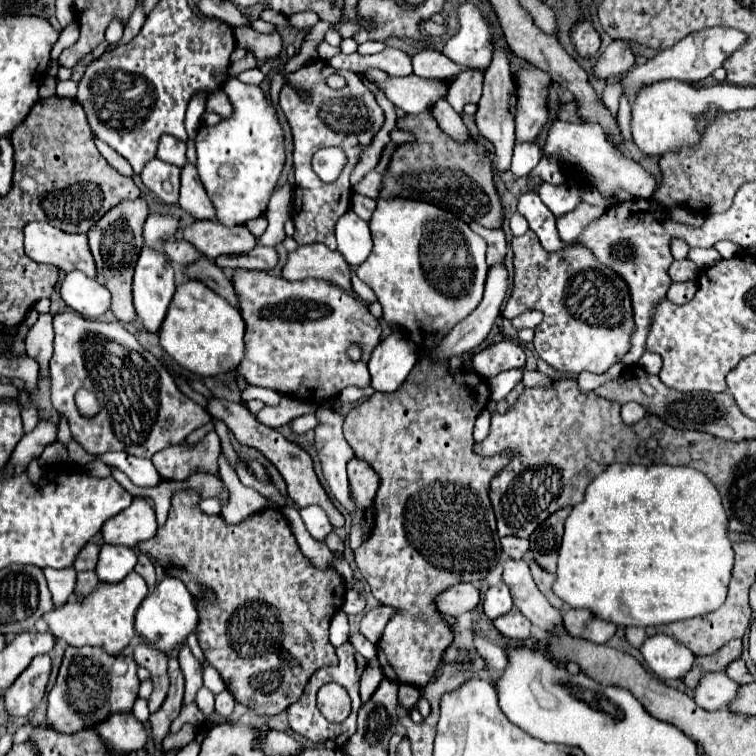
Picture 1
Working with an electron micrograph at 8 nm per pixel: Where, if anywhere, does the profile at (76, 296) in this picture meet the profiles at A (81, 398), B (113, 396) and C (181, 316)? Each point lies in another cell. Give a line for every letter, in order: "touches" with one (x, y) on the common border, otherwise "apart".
A: apart
B: touches (84, 316)
C: apart

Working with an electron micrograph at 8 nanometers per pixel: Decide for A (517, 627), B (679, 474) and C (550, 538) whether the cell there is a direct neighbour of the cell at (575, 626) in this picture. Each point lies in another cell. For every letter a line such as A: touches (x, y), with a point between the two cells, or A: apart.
A: apart
B: touches (594, 615)
C: apart

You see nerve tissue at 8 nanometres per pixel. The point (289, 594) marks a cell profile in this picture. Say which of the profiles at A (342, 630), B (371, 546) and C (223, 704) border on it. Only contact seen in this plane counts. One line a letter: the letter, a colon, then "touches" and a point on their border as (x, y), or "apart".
A: touches (328, 629)
B: apart
C: touches (232, 695)

